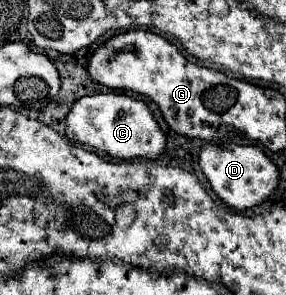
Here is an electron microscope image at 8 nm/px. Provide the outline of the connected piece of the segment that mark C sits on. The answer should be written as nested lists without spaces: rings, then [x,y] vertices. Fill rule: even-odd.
[[[116,92],[92,94],[76,100],[66,116],[66,136],[72,142],[106,150],[112,158],[120,160],[130,158],[156,160],[166,150],[166,136],[162,134],[146,102]]]

